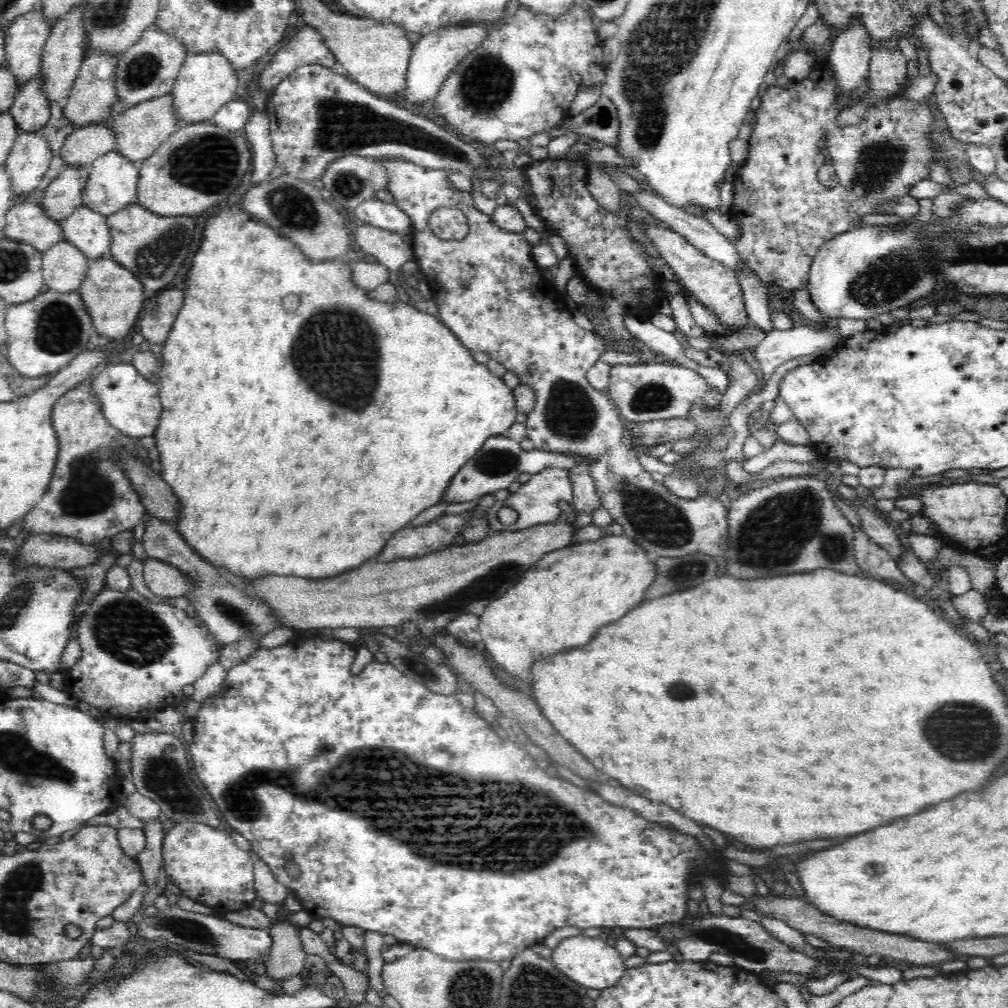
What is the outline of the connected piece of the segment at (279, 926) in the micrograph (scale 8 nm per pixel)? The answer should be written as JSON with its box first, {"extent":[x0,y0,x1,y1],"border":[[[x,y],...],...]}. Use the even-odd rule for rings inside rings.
{"extent":[264,921,307,982],"border":[[[277,921],[269,929],[272,944],[264,962],[267,977],[281,982],[285,978],[302,975],[307,952],[303,949],[299,935],[299,928],[286,921]]]}

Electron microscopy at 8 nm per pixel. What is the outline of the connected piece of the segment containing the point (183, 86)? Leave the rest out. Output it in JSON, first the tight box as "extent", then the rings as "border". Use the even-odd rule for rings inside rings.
{"extent":[170,55,241,126],"border":[[[187,55],[170,92],[173,96],[174,118],[183,126],[208,123],[219,108],[222,108],[233,98],[240,96],[240,91],[241,84],[238,83],[237,75],[229,66],[229,60],[224,55]]]}

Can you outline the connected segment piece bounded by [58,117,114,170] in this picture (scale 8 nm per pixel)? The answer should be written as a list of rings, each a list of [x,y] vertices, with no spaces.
[[[112,117],[103,126],[76,127],[74,129],[74,132],[68,136],[58,152],[66,167],[83,170],[94,163],[96,159],[99,159],[100,156],[107,155],[110,151],[114,150],[114,138],[109,132],[108,125],[111,120]]]

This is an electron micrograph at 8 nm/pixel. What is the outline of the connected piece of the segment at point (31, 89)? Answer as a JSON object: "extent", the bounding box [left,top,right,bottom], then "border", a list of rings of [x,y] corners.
{"extent":[8,74,51,134],"border":[[[41,74],[19,88],[8,111],[16,123],[17,134],[35,134],[46,126],[51,112],[49,100],[42,94]]]}

